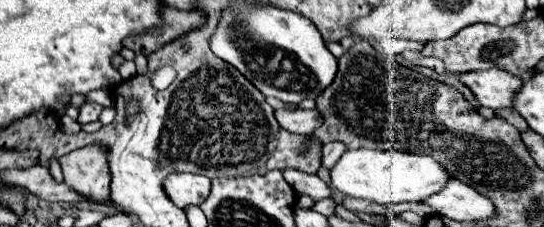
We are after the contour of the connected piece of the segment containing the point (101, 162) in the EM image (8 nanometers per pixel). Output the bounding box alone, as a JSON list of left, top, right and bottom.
[59,146,109,204]

